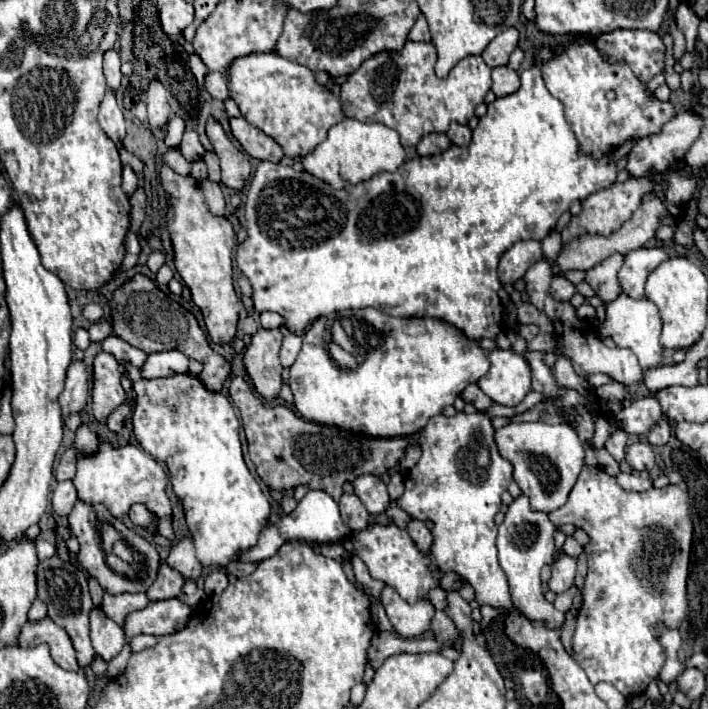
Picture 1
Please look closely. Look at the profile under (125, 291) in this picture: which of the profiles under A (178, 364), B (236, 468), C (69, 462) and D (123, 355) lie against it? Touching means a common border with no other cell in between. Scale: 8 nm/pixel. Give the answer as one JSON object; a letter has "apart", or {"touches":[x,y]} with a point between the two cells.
{"A":{"touches":[171,350]},"B":{"touches":[207,388]},"C":"apart","D":{"touches":[130,344]}}

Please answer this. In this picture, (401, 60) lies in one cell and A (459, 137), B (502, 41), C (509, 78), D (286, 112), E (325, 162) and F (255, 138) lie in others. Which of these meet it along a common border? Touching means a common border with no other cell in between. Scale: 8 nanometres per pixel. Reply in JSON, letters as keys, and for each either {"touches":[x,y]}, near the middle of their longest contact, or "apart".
{"A":{"touches":[455,122]},"B":{"touches":[485,62]},"C":{"touches":[490,78]},"D":{"touches":[341,107]},"E":{"touches":[383,124]},"F":"apart"}

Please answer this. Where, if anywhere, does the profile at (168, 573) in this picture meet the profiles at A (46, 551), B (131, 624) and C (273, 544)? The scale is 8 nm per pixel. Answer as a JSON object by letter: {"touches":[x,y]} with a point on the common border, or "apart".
{"A":"apart","B":{"touches":[163,598]},"C":"apart"}

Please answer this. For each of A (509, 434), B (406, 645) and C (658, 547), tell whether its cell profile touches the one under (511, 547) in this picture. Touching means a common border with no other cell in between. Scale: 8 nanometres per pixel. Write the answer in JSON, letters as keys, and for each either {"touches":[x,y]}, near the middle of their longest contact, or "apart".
{"A":{"touches":[529,504]},"B":"apart","C":{"touches":[550,520]}}

